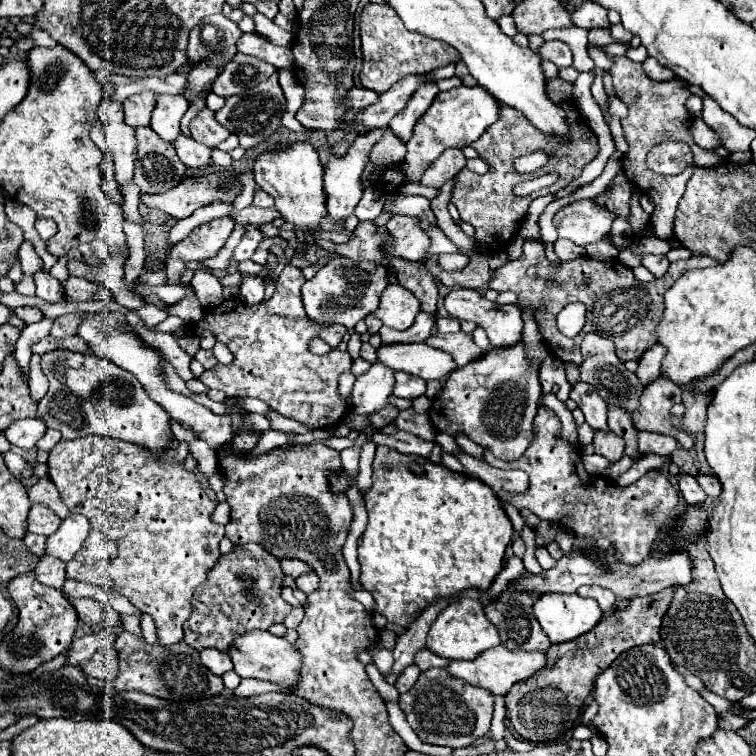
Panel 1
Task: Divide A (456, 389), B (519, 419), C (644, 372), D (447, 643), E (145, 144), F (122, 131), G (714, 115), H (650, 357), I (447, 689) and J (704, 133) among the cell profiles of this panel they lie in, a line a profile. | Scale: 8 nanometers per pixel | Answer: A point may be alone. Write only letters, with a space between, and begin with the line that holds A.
A B
C H
D
E
F
G
I
J

